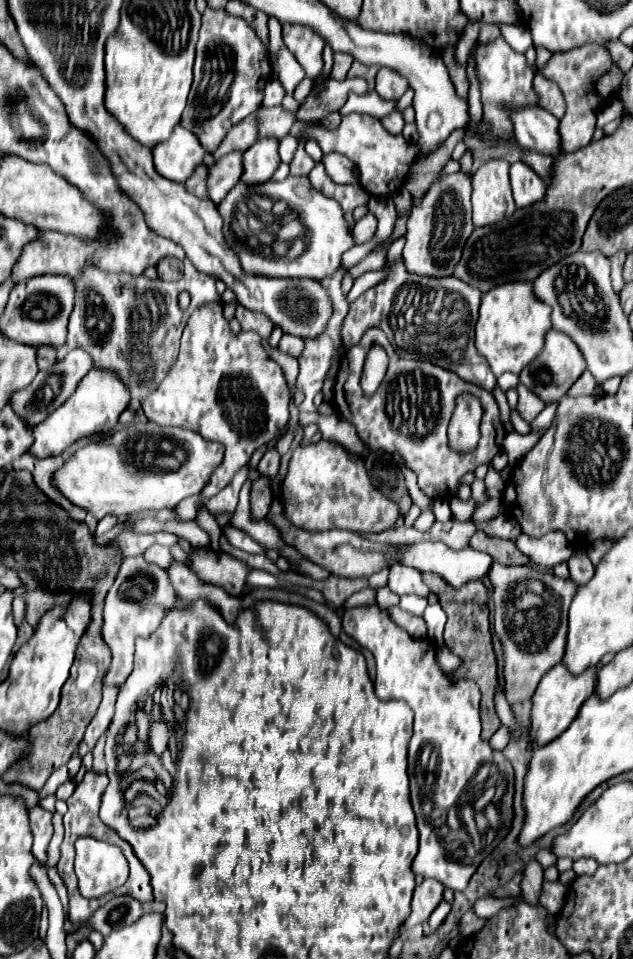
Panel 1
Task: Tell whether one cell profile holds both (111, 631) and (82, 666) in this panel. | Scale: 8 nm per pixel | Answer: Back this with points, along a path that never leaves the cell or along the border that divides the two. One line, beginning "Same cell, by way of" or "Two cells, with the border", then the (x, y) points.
Two cells, with the border (103, 686), (101, 678), (104, 678), (105, 670), (108, 670), (112, 662), (112, 653), (109, 652), (109, 647), (101, 640), (103, 608), (107, 593)

